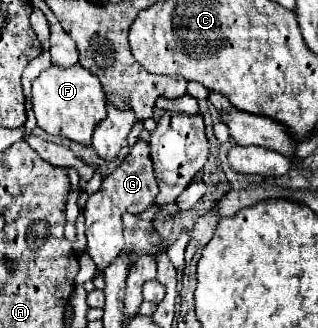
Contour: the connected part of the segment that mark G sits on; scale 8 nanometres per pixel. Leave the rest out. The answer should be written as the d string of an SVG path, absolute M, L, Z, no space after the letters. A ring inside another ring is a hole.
M138 139L132 151L116 167L116 171L106 175L106 179L102 181L102 187L96 193L92 193L86 201L84 217L86 217L88 253L94 259L98 269L104 269L106 265L110 265L124 251L122 215L146 211L158 195L158 183L154 181L154 163L150 161L148 149L150 149L148 143L144 139Z

